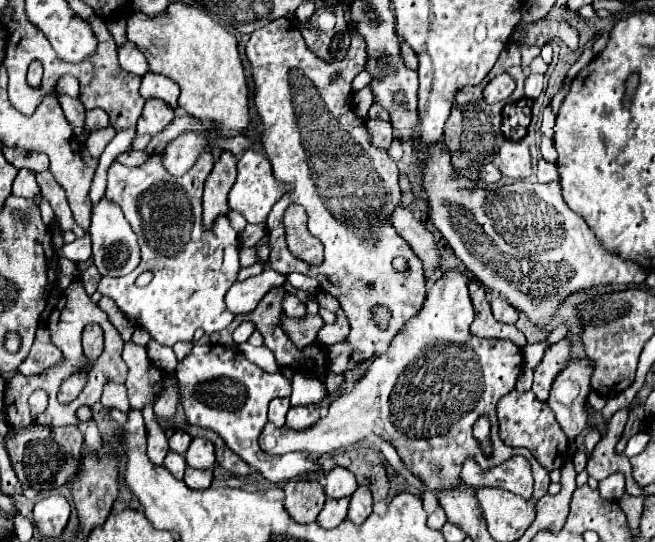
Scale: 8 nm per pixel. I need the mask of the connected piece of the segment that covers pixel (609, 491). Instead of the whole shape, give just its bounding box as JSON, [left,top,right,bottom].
[599,473,625,501]

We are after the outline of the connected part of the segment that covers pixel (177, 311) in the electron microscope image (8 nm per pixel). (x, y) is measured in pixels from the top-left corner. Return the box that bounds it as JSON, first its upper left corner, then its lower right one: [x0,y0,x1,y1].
[97,147,241,347]

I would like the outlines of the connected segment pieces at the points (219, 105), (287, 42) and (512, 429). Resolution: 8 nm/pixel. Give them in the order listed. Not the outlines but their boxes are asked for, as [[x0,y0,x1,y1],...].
[[127,1,251,133],[245,19,427,375],[497,391,569,471]]

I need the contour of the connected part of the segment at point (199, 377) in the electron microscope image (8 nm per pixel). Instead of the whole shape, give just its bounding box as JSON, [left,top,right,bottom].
[179,345,325,483]

